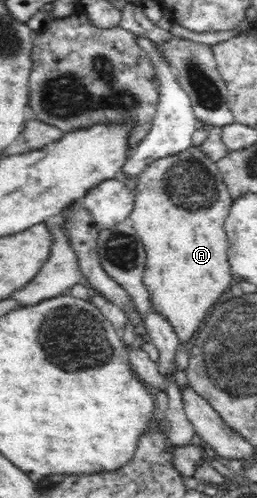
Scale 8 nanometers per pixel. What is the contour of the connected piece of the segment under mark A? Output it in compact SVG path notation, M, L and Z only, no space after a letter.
M193 145L179 154L154 159L137 174L136 181L132 212L126 220L140 235L147 253L144 283L151 291L152 308L167 316L176 329L180 344L185 347L208 310L217 302L236 298L230 289L233 276L227 258L228 237L223 225L233 201L216 162L208 158L201 147Z

